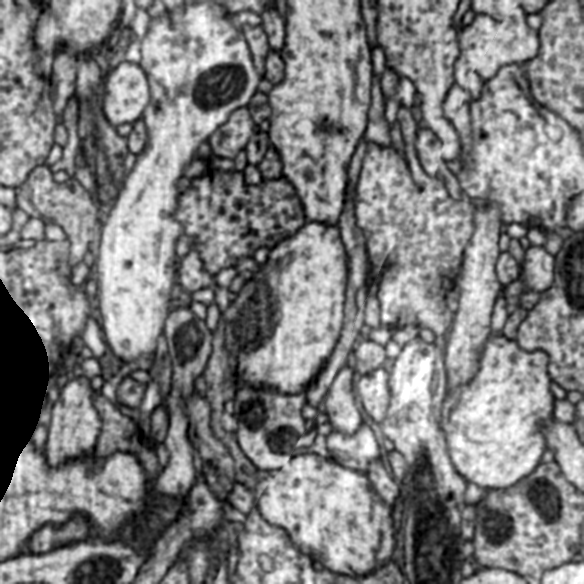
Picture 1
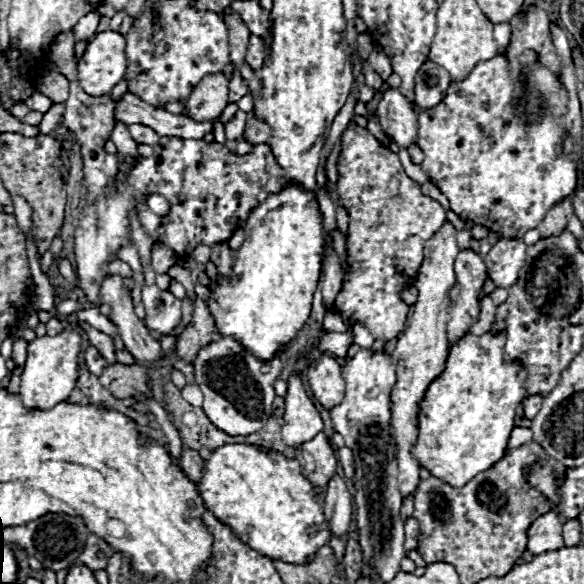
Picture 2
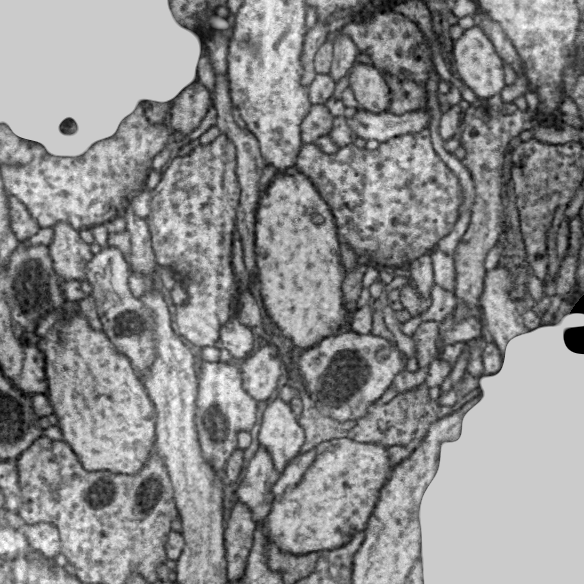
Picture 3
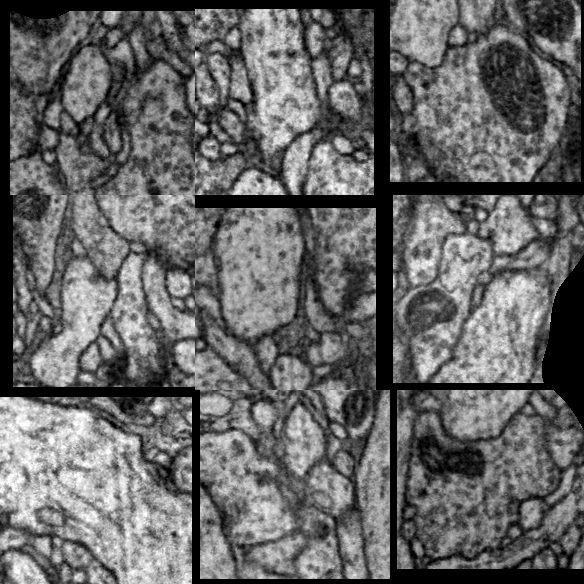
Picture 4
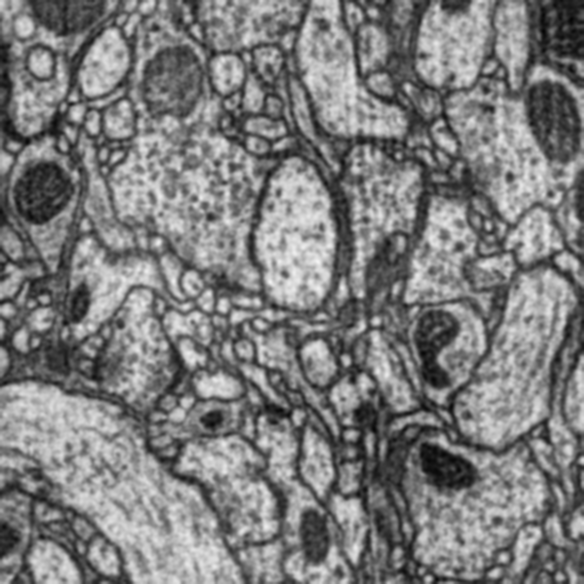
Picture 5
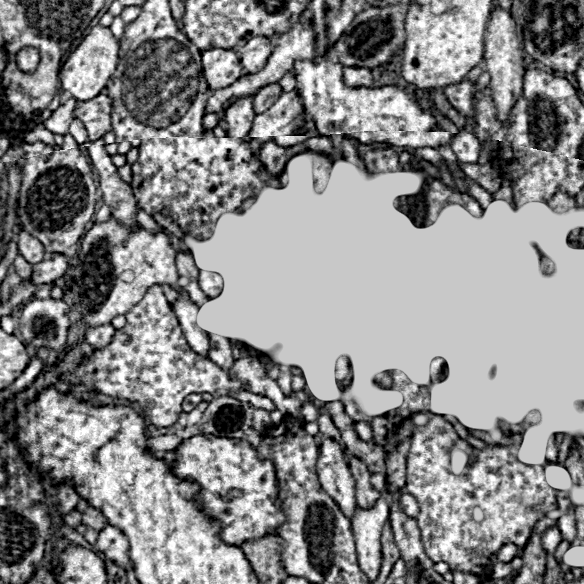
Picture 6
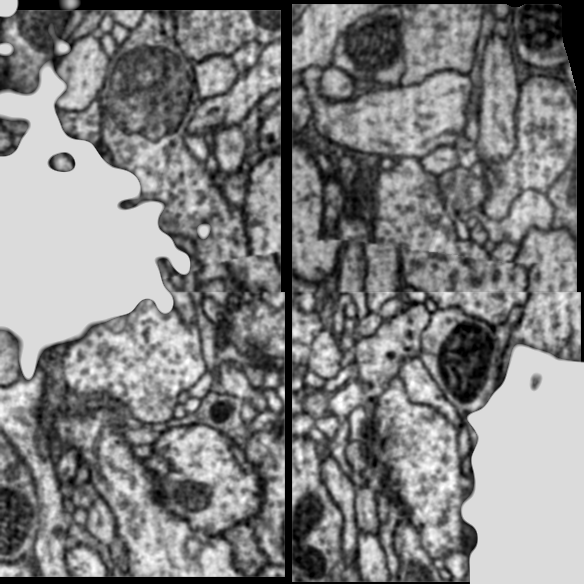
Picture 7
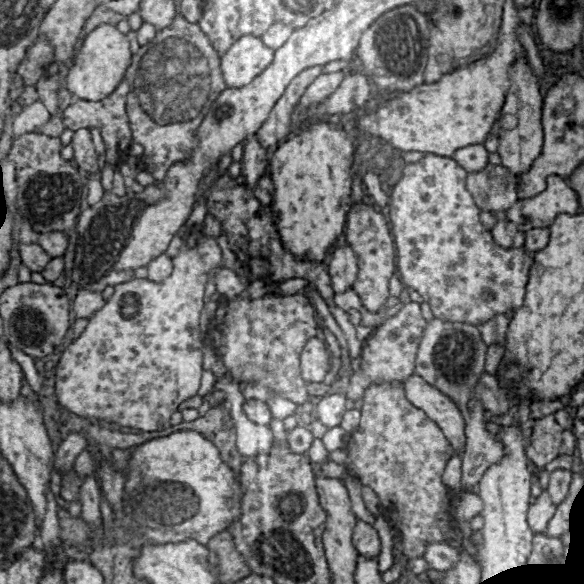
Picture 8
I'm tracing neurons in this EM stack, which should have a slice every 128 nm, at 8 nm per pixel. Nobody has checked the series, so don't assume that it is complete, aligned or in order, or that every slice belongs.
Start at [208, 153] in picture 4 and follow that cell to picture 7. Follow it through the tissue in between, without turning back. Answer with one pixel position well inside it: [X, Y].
[235, 185]

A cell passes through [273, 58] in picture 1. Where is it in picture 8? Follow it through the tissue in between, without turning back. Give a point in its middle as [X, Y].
[276, 37]

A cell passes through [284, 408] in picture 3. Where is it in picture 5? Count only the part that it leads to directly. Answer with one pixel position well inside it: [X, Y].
[317, 464]

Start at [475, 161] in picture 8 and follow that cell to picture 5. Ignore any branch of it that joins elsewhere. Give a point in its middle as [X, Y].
[438, 130]

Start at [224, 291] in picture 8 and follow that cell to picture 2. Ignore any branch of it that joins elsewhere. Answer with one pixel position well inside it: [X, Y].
[162, 310]

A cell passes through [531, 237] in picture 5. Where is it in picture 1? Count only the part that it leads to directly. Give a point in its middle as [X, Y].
[536, 271]

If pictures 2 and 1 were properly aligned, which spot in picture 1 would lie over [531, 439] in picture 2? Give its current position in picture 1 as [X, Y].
[579, 436]

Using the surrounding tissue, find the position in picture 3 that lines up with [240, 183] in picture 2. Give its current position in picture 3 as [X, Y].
[343, 183]

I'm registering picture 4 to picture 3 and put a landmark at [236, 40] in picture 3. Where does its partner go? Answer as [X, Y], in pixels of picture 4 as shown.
[302, 45]

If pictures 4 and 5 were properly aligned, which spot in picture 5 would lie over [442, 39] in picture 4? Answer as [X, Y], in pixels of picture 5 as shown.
[474, 62]

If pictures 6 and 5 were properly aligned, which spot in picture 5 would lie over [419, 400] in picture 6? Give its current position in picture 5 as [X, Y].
[406, 400]

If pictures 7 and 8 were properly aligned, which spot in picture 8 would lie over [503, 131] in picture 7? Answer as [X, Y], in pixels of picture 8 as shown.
[523, 126]

